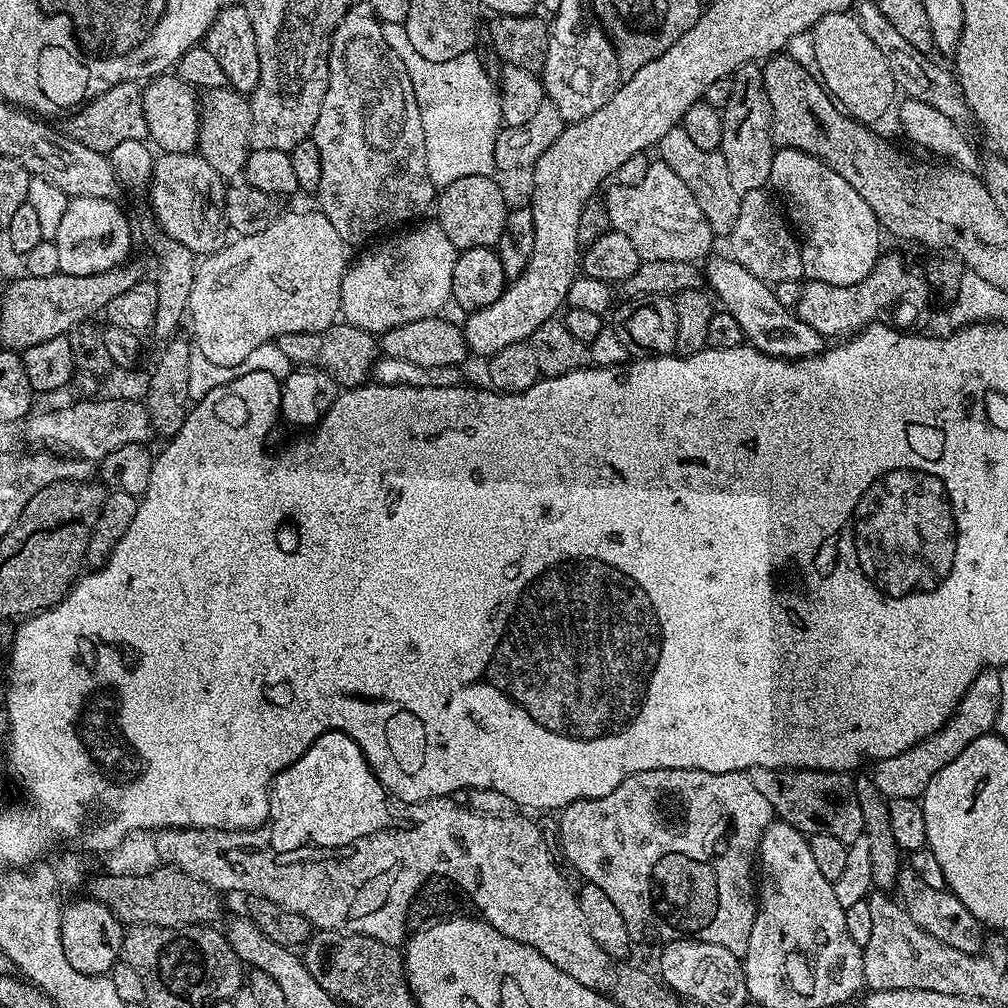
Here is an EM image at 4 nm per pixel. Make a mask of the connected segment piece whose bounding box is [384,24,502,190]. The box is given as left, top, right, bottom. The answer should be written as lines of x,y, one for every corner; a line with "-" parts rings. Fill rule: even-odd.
384,24
384,37
386,46
390,46
406,66
414,86
414,98
418,98
426,167
434,188
443,190
450,182
467,176
492,176
497,171
494,144
502,127
500,89
497,81
488,77
476,52
471,50
446,62
430,62
410,46
403,24
-
452,64
456,66
456,78
452,78
-
458,64
464,64
464,74
460,78

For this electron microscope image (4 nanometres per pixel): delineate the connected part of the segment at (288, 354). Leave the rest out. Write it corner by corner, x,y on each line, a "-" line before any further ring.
337,322
326,330
286,334
274,341
277,348
292,366
304,370
328,372
341,389
359,388
373,375
374,365
378,360
378,340
375,335
347,322

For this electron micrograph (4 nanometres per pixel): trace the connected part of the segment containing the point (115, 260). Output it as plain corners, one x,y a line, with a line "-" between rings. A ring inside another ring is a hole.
73,196
69,199
55,239
60,271
79,276
98,274
120,267
133,255
132,228
128,225
128,216
114,201
112,198
89,196

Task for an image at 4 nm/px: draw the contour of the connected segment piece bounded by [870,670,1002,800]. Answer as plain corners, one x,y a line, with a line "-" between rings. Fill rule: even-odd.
985,670
978,673
966,695
957,704
956,713
934,735
918,741
910,746
910,750
902,750
902,754
894,754
894,758
875,761
873,768
876,769
871,769
870,775
880,793
888,800
920,800
926,786
930,786
930,778
934,778
934,774
938,774
942,766
954,762
954,758
958,758
958,754
962,754
962,750
966,750
966,746
970,746
974,738
987,736
996,728
1001,706
1002,682
999,671

